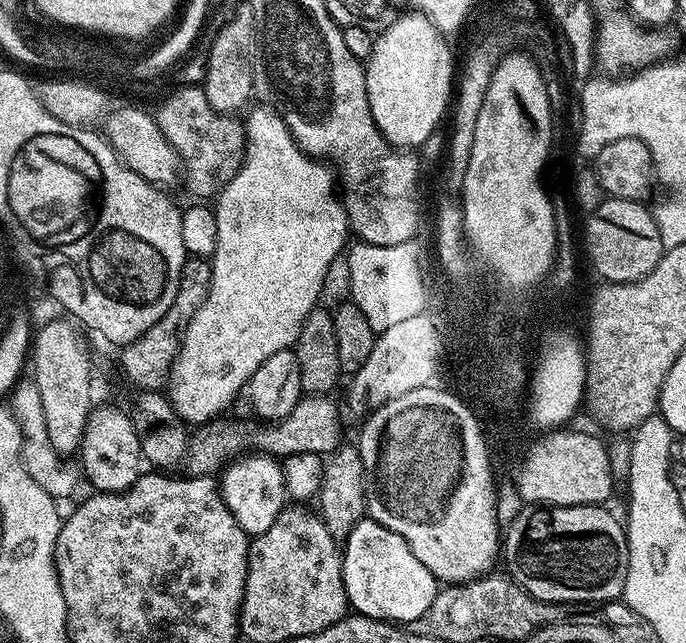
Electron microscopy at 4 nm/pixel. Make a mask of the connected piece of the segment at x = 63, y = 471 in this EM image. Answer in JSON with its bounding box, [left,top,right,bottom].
[10,378,82,502]

